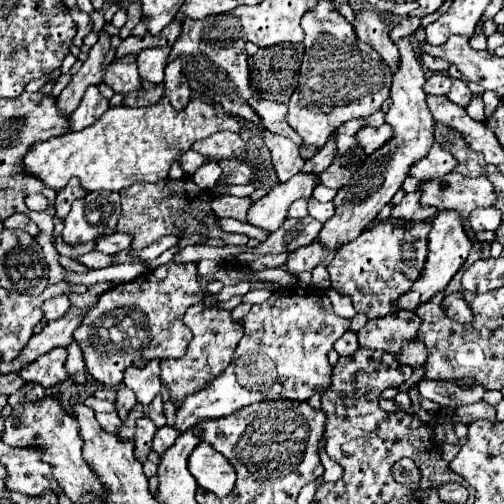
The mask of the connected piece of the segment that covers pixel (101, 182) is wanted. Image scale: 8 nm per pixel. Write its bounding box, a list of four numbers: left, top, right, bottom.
[24,97,238,191]

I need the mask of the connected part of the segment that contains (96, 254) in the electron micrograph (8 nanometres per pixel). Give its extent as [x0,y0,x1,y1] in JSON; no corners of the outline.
[76,251,114,269]

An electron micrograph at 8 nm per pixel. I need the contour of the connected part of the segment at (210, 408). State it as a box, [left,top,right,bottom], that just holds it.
[176,287,350,431]

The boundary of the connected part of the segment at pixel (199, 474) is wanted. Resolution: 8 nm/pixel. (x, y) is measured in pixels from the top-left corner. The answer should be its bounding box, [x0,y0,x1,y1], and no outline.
[188,441,236,497]

